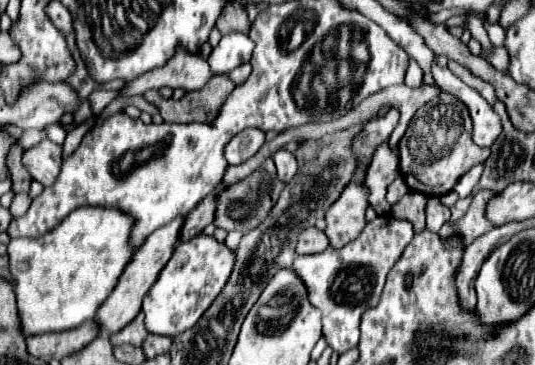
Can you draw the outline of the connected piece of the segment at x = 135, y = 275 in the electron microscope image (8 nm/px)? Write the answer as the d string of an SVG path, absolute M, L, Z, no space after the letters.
M174 218L174 222L162 226L154 234L150 234L150 238L146 238L146 242L136 250L132 262L122 272L122 276L118 280L118 286L106 298L106 302L98 308L96 318L94 318L102 328L108 328L110 334L114 334L116 330L122 330L126 324L130 324L138 316L146 292L152 288L152 284L156 282L160 270L166 266L166 262L174 254L174 248L176 248L176 242L178 242L178 230L180 228L182 228L182 218Z

